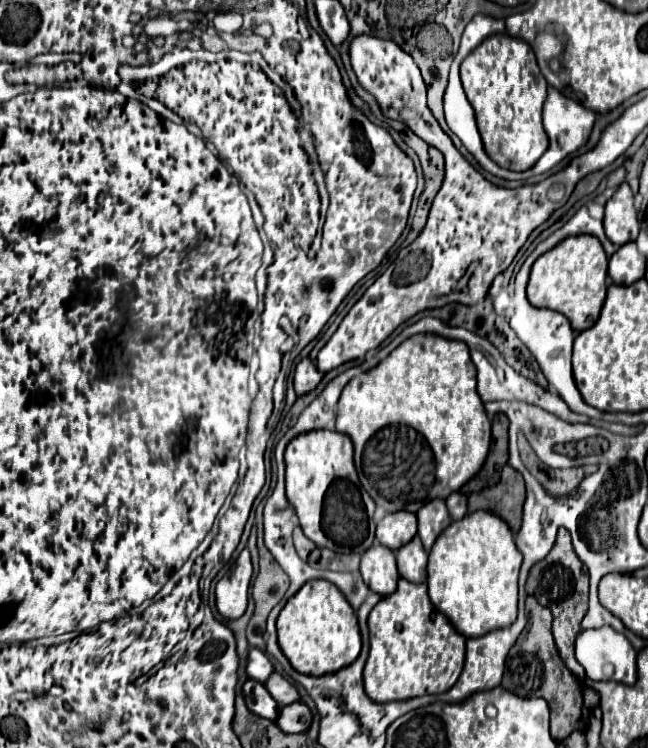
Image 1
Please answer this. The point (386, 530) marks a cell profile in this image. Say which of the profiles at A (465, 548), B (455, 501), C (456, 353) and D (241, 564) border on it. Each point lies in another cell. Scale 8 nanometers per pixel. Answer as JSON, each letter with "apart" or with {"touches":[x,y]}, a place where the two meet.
{"A":"apart","B":"apart","C":{"touches":[399,511]},"D":"apart"}

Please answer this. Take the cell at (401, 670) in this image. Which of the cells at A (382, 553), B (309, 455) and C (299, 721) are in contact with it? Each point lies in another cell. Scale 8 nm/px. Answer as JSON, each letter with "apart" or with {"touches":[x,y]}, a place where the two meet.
{"A":{"touches":[394,590]},"B":"apart","C":"apart"}

